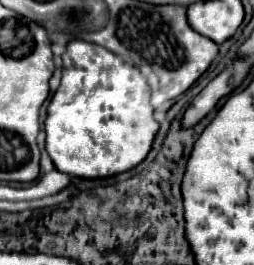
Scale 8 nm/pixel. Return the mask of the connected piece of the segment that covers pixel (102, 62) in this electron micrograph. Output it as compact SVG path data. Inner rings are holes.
M71 40L63 54L61 86L47 106L45 150L55 168L77 178L107 178L137 166L159 128L149 104L151 90L137 68L107 48Z

